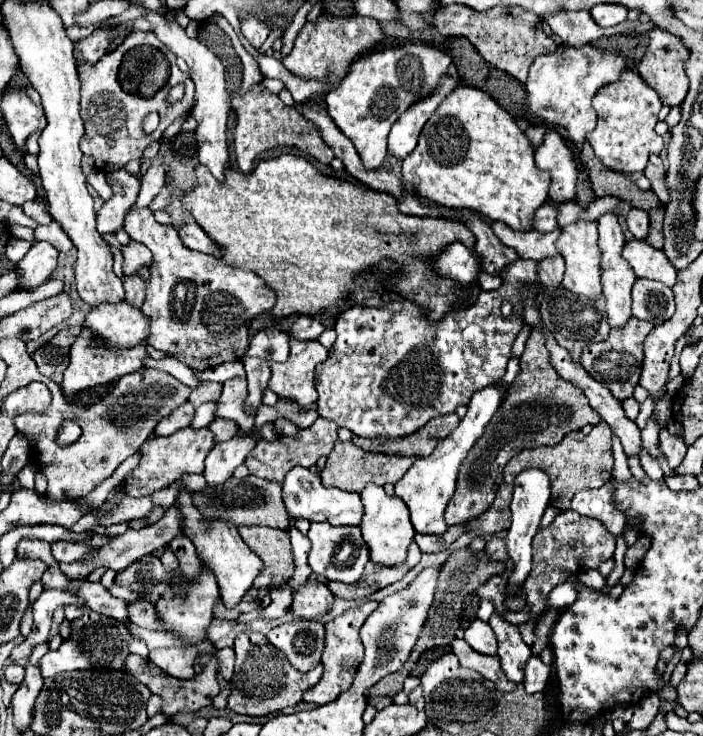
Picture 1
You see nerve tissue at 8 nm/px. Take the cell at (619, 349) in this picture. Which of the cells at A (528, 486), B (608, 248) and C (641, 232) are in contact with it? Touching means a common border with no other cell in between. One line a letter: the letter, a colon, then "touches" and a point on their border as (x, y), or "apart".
A: apart
B: touches (621, 326)
C: apart

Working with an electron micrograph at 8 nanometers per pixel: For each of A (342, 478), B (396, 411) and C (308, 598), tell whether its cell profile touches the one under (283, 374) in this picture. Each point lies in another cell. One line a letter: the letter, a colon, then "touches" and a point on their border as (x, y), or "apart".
A: apart
B: touches (315, 376)
C: apart

